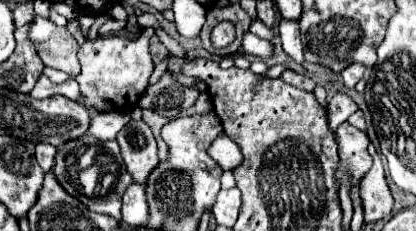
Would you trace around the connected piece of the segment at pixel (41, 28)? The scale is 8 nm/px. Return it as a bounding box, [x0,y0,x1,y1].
[28,16,80,76]

